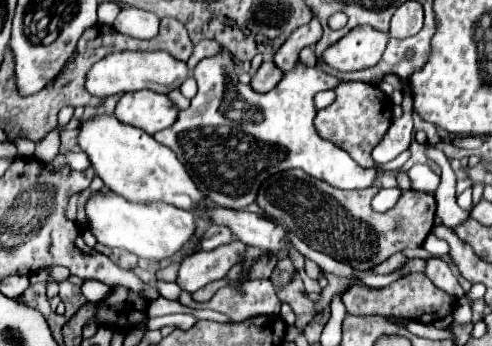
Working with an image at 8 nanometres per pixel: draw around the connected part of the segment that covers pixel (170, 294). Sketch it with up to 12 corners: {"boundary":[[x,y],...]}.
{"boundary":[[156,280],[158,292],[176,300],[180,288],[174,282]]}

